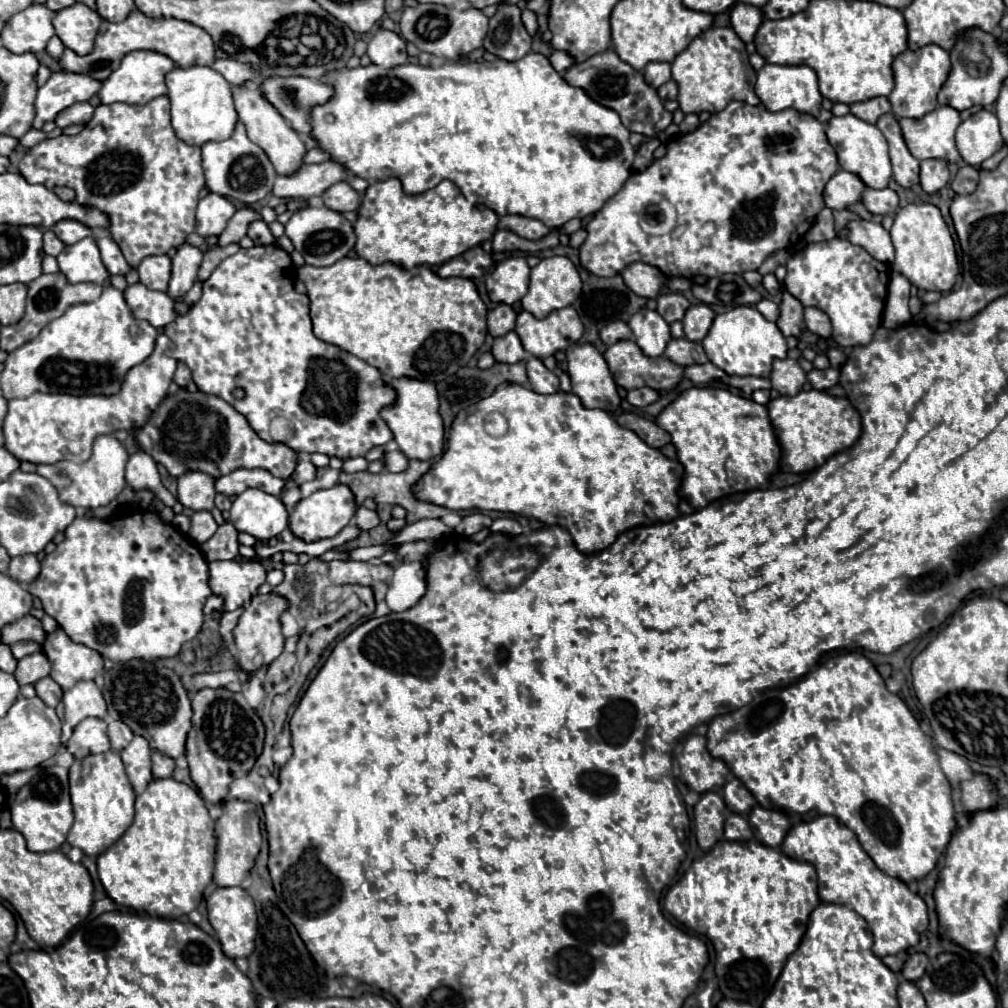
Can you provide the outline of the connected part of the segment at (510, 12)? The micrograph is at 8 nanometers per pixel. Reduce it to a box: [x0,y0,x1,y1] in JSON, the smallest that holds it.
[483,5,531,61]

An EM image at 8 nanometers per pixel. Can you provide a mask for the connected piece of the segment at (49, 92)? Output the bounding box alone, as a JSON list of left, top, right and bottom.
[35,71,103,129]

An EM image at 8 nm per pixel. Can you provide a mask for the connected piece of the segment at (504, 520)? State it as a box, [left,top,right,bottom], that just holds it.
[491,517,521,535]

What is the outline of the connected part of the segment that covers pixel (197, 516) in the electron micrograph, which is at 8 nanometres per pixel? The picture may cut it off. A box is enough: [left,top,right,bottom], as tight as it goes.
[191,511,217,543]

